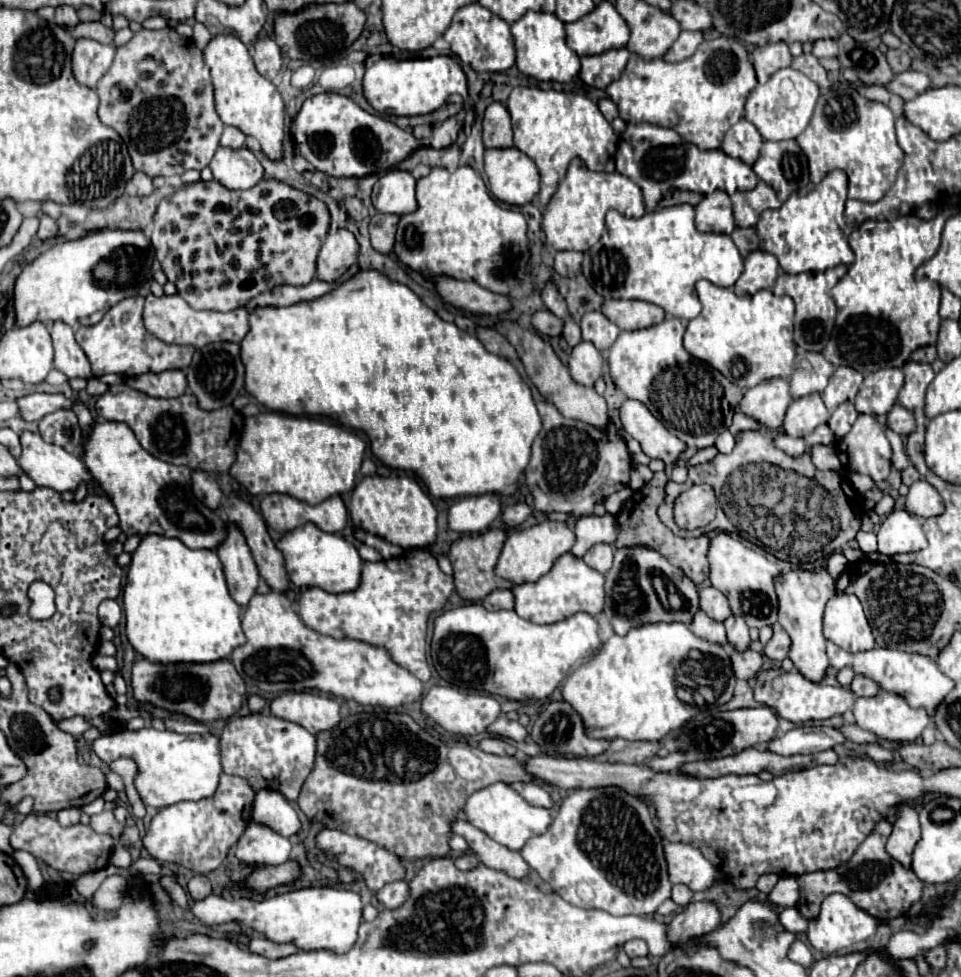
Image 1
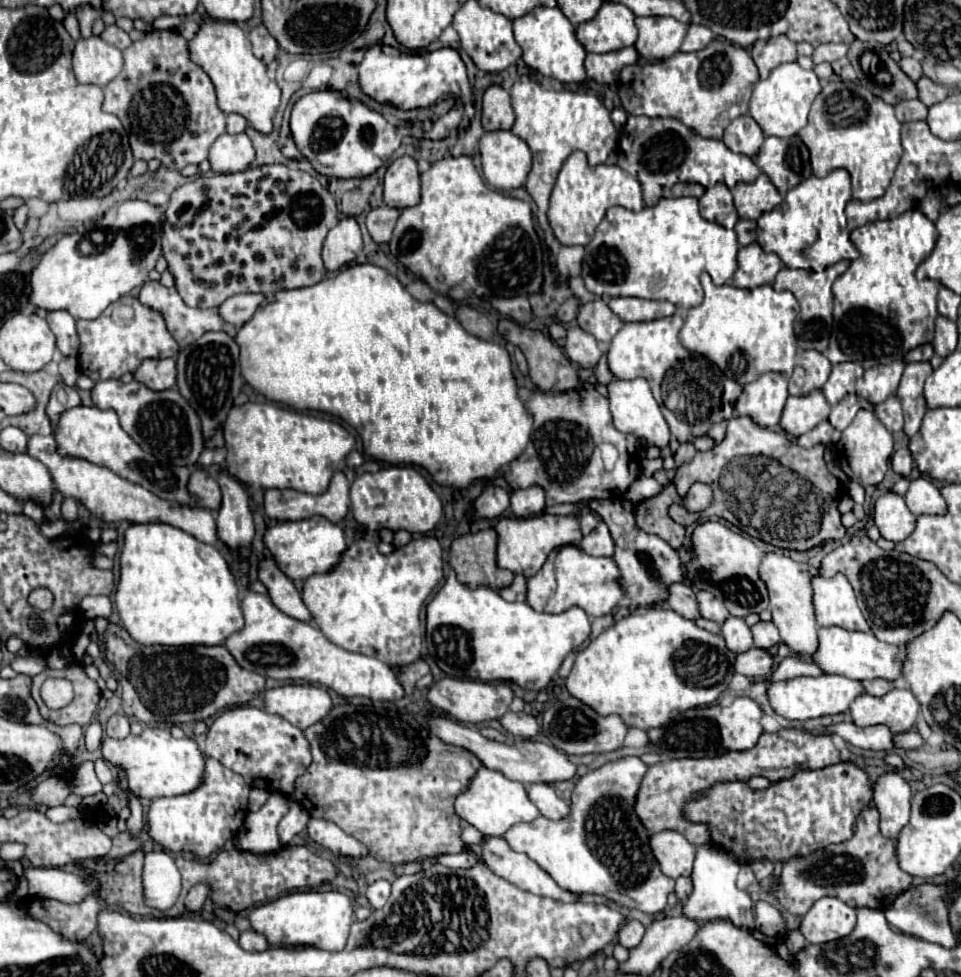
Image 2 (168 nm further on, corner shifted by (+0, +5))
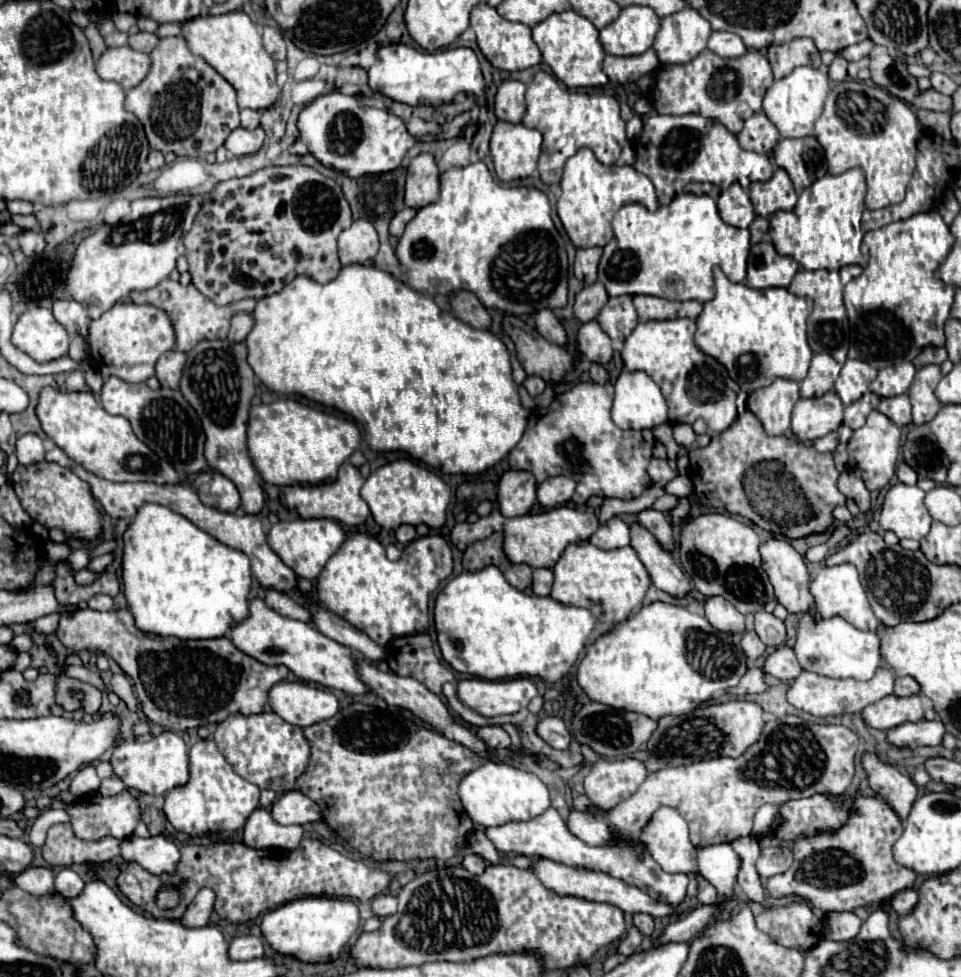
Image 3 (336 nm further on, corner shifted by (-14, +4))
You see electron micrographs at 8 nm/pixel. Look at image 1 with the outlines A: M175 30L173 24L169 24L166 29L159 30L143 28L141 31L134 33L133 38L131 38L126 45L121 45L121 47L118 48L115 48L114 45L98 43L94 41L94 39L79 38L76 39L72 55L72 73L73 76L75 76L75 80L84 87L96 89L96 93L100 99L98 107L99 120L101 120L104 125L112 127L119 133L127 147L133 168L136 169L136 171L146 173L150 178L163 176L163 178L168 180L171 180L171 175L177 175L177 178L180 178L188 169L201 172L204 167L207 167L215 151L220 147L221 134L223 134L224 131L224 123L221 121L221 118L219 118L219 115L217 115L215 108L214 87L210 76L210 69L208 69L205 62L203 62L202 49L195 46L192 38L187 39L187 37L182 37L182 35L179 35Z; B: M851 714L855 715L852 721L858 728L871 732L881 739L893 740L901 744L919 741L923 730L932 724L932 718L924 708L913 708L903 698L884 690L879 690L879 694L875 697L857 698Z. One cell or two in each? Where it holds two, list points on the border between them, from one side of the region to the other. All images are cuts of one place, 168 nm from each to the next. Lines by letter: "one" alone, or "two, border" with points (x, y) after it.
A: two, border (116, 48), (110, 67), (97, 82), (96, 88)
B: one

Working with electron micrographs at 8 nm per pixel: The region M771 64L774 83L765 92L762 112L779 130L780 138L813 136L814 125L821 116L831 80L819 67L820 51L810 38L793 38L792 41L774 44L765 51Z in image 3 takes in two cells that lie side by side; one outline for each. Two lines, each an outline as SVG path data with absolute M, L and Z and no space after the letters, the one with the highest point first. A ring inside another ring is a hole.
M793 38L789 42L771 45L765 54L774 80L782 79L800 66L818 69L822 65L820 51L810 38Z
M800 66L782 79L774 80L762 101L762 112L779 130L780 138L813 136L814 125L821 116L826 97L831 90L831 80L819 68Z

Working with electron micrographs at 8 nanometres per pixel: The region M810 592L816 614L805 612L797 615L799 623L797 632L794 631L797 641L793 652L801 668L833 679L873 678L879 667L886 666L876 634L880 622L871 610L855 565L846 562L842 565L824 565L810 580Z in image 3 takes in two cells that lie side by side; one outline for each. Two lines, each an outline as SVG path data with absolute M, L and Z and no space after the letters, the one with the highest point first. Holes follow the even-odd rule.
M852 563L826 566L818 570L816 576L810 580L810 592L814 599L816 615L821 618L843 617L845 621L861 631L874 631L880 626L879 619L871 610L869 600L860 580L859 572Z
M805 612L797 615L796 619L799 619L799 623L797 632L794 631L797 641L793 652L804 671L833 679L868 680L875 676L879 667L886 666L879 650L880 639L876 632L861 631L839 616L825 619Z

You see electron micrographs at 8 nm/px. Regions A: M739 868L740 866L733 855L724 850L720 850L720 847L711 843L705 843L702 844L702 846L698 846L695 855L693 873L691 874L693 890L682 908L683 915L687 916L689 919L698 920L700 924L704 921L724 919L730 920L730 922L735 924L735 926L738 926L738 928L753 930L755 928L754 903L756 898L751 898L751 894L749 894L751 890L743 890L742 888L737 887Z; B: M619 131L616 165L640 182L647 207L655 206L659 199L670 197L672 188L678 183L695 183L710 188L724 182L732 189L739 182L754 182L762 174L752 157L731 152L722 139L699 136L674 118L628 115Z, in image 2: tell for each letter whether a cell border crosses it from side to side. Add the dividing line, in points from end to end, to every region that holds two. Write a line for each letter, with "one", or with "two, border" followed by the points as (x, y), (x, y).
A: one
B: one

